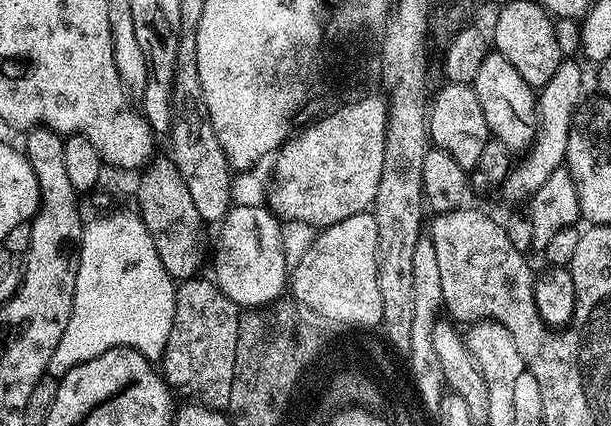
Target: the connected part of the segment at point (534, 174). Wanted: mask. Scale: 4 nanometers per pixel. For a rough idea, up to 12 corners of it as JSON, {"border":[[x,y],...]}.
{"border":[[576,59],[539,90],[540,124],[526,163],[502,186],[530,198],[565,164],[572,116],[585,96]]}

